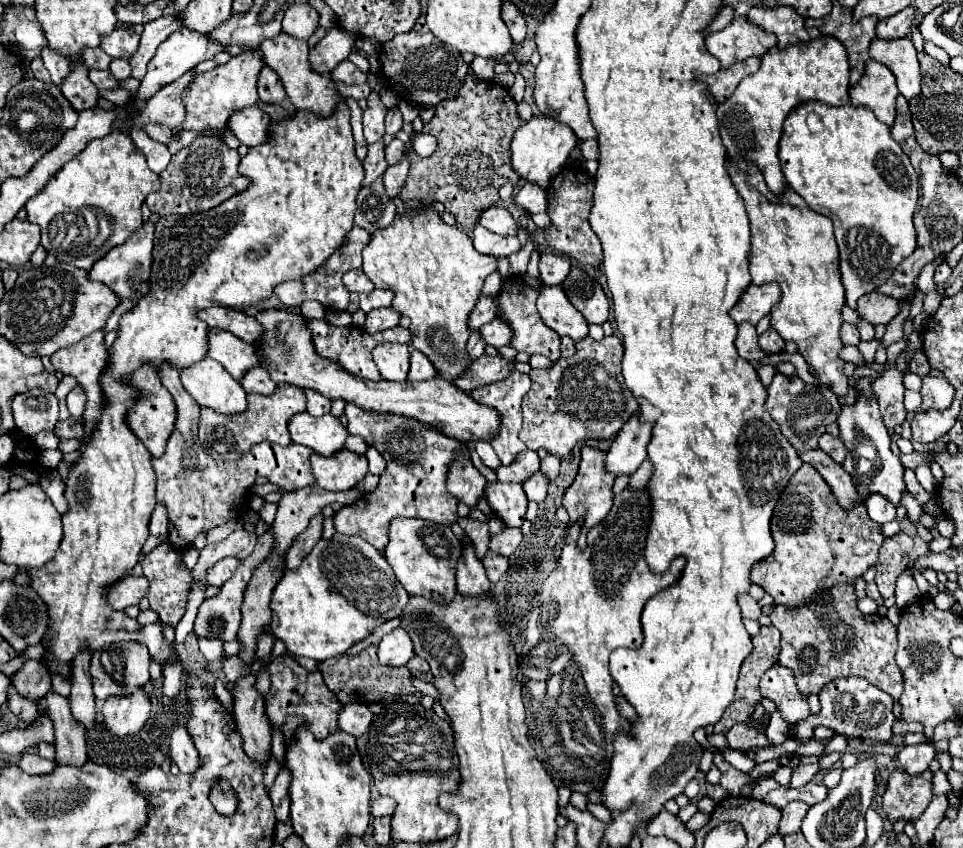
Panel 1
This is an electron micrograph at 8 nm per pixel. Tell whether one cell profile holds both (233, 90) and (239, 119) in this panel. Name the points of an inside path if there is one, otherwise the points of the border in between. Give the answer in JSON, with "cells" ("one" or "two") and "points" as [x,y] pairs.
{"cells":"two","points":[[229,130],[227,125],[228,118],[234,110],[241,110],[246,106],[256,105]]}

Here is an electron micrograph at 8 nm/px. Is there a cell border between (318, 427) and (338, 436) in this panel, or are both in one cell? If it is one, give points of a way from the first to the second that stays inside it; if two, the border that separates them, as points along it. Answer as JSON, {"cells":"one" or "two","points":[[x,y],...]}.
{"cells":"one","points":[[326,439]]}

